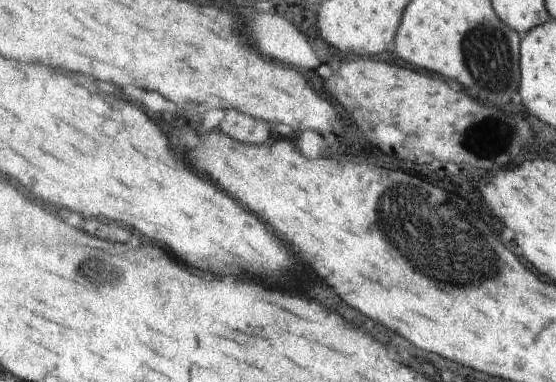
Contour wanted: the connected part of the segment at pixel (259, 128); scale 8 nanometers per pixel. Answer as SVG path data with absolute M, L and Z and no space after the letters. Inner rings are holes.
M228 111L228 117L226 114L217 128L226 135L232 135L234 139L240 139L242 143L262 145L272 139L272 131L266 121L258 121L240 111Z

